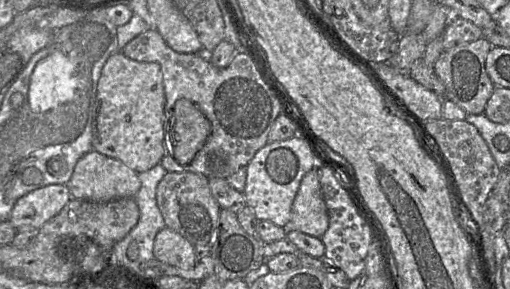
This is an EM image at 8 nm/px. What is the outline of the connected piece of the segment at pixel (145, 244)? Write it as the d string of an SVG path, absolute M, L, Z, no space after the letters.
M159 163L148 171L138 173L141 182L134 200L139 208L139 220L129 236L129 246L126 254L130 260L148 261L151 270L157 273L178 273L180 268L164 264L153 254L154 240L159 231L166 227L164 218L156 200L157 185L167 173Z

